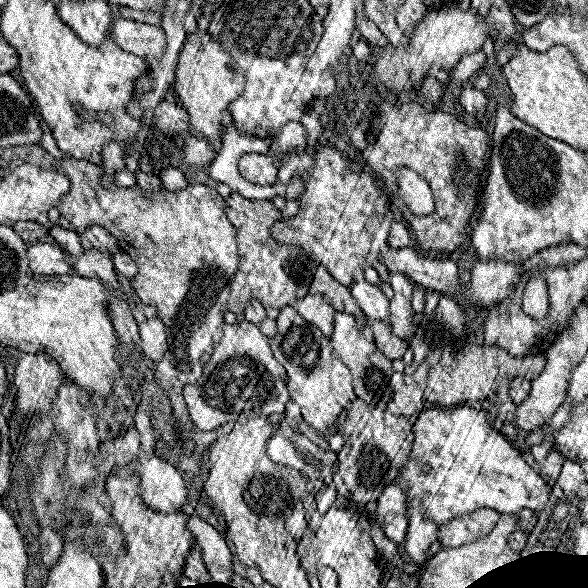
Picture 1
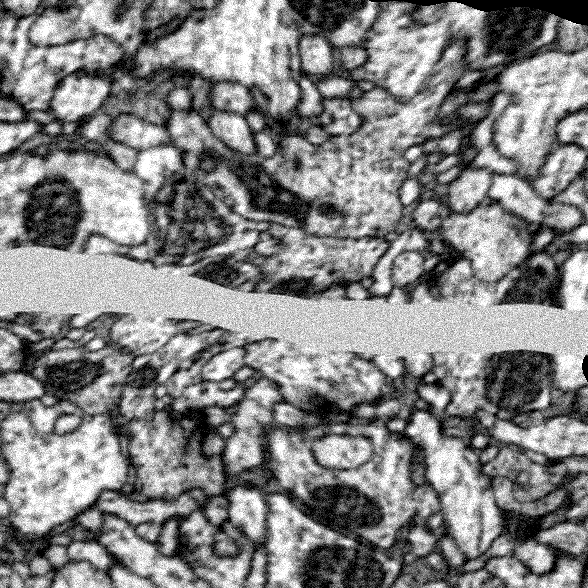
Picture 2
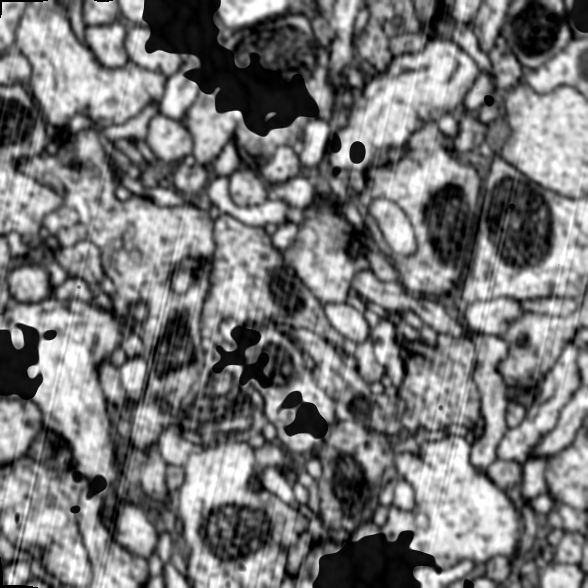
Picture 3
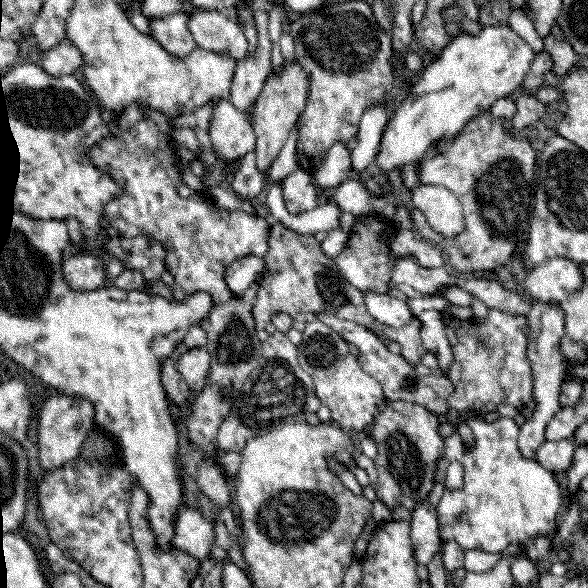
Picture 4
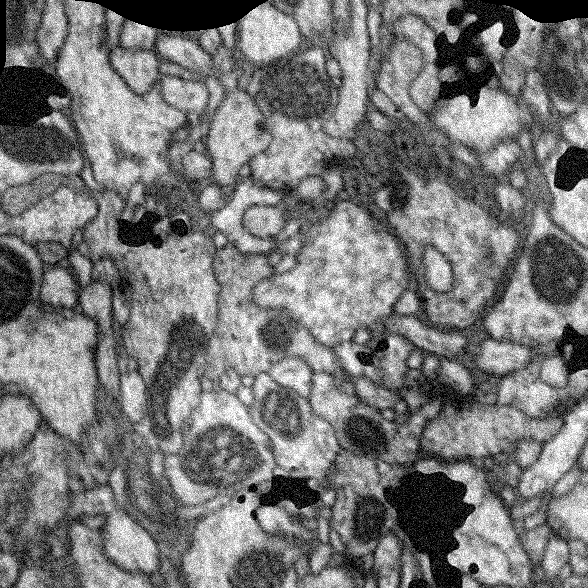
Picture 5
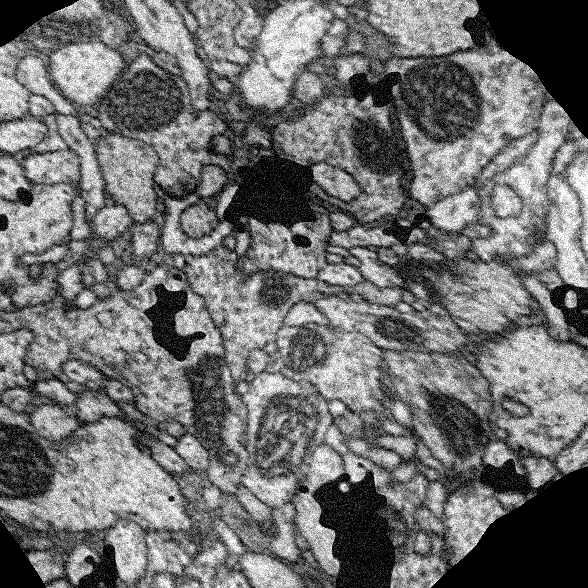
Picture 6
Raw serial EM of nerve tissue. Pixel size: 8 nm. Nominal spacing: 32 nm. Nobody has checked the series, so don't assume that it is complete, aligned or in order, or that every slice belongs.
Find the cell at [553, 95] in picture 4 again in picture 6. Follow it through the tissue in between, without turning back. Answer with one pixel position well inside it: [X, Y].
[354, 42]

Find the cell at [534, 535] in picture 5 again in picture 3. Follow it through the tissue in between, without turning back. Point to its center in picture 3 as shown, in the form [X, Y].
[543, 504]

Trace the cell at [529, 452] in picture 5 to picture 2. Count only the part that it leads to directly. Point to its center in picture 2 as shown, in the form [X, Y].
[150, 532]

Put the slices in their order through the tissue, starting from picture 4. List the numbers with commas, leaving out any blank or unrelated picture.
4, 3, 2, 6, 1, 5

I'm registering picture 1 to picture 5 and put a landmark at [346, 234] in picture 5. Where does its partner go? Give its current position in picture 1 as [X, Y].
[329, 180]

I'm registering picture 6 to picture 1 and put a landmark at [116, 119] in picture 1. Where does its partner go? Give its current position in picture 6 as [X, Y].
[66, 249]

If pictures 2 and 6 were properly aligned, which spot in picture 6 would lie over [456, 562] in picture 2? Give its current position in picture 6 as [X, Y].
[340, 21]

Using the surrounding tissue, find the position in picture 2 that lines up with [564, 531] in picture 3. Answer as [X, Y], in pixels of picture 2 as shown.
[26, 577]

